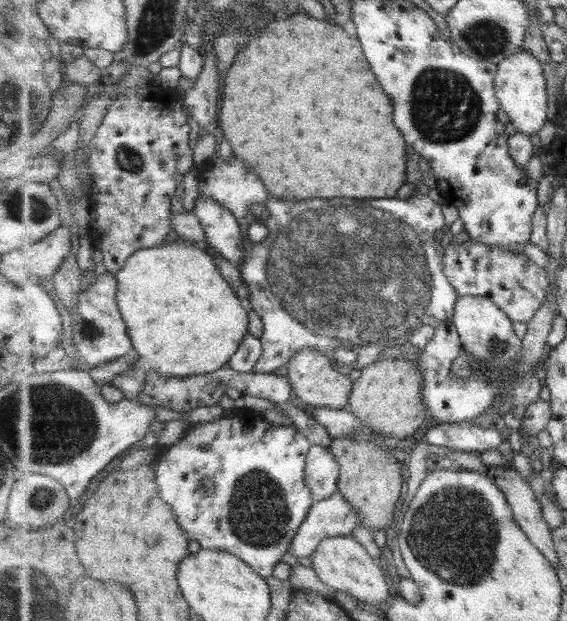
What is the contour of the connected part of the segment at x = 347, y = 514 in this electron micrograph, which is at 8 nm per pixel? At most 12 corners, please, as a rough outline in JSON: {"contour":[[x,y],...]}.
{"contour":[[340,492],[311,507],[290,552],[311,558],[324,539],[352,537],[361,517]]}

